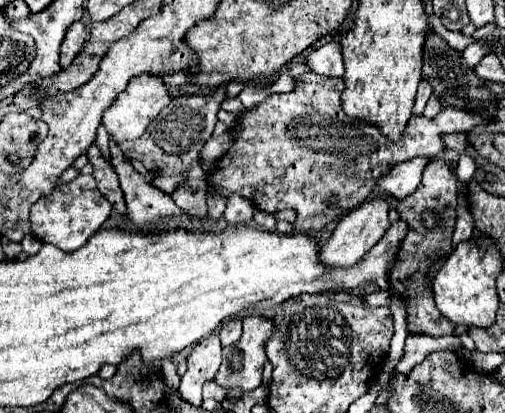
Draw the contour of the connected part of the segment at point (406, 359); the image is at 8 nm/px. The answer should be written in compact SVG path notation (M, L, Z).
M409 334L405 342L405 354L399 360L399 372L409 374L413 366L423 362L425 356L435 350L459 350L459 348L461 348L461 342L457 336L433 338L425 334Z

